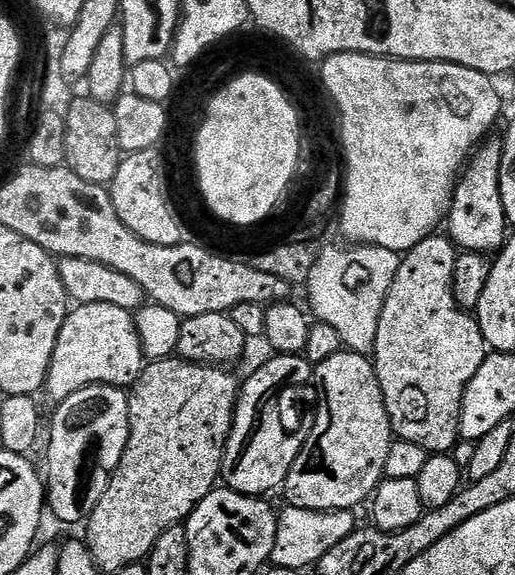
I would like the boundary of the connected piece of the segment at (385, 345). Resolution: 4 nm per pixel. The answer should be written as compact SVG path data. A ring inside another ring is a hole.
M432 236L421 240L413 249L402 255L397 276L393 276L381 320L377 324L373 351L375 375L385 396L385 408L389 412L394 437L425 448L428 455L451 454L456 443L460 441L461 400L465 396L469 380L477 376L477 368L481 368L489 353L478 321L457 305L451 292L457 247L450 237L439 237Z

